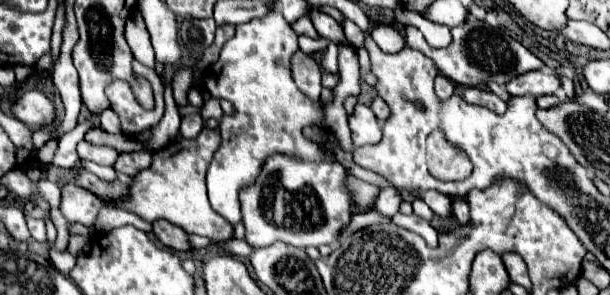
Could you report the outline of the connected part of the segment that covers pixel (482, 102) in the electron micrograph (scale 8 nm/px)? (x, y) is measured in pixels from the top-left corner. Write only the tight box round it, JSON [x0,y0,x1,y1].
[462,88,507,114]

